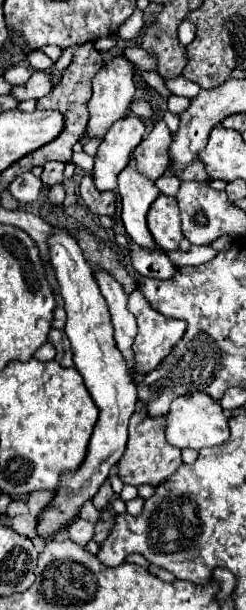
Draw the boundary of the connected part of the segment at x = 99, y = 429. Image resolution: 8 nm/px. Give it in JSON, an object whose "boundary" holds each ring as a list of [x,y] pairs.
{"boundary":[[[64,227],[56,229],[54,235],[50,235],[50,257],[52,267],[60,283],[60,297],[64,299],[64,309],[68,315],[66,321],[66,335],[72,343],[74,363],[80,371],[86,389],[90,391],[100,415],[94,425],[90,443],[88,443],[88,455],[84,457],[82,465],[74,471],[64,471],[60,475],[60,485],[54,491],[54,499],[46,507],[46,511],[38,517],[36,535],[40,539],[50,539],[60,529],[66,529],[80,513],[80,507],[94,499],[100,485],[106,481],[110,469],[120,461],[120,457],[126,451],[126,439],[128,439],[128,419],[136,407],[136,385],[132,383],[128,375],[128,367],[124,363],[124,357],[116,349],[114,337],[112,337],[112,321],[108,315],[108,305],[104,303],[104,297],[100,295],[98,283],[92,277],[92,269],[88,267],[86,259],[78,251],[78,243],[72,237],[72,233]]]}

